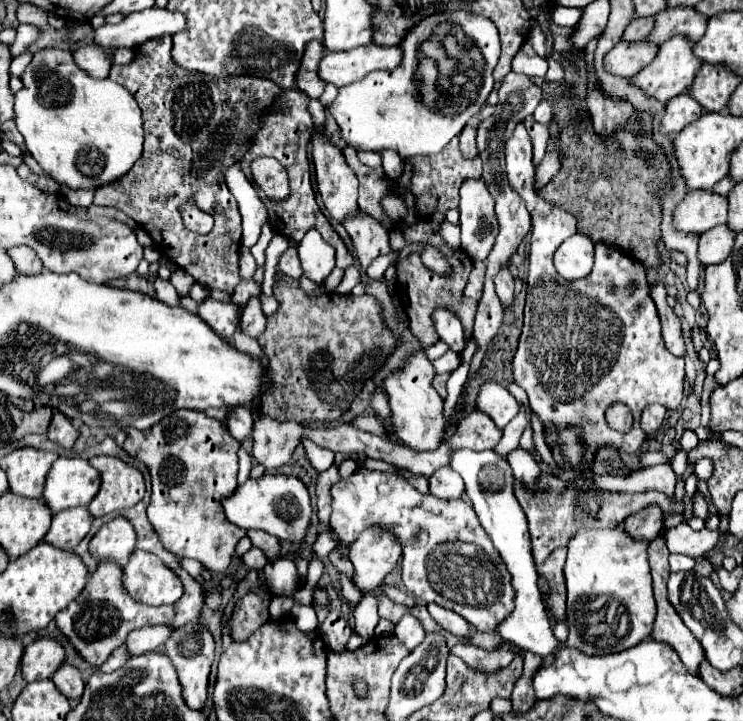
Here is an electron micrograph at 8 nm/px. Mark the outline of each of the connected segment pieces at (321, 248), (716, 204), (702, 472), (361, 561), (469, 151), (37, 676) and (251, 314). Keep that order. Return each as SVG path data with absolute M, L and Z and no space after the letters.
M309 230L297 246L303 276L313 282L323 282L335 268L335 248L323 242L317 230Z
M691 190L675 210L675 228L679 232L703 234L709 228L727 222L727 198L709 190Z
M703 458L694 465L693 473L699 480L708 480L713 473L713 463L710 459Z
M367 528L351 544L349 560L355 566L357 588L377 588L401 556L399 540L383 528Z
M467 124L463 128L463 132L459 134L461 138L461 144L459 144L459 150L465 158L473 158L477 156L477 148L475 148L475 126L473 124Z
M37 638L25 646L21 658L21 672L27 682L45 680L55 674L55 670L65 660L65 648L55 638Z
M251 296L249 302L245 304L245 310L243 310L243 316L241 316L241 328L247 330L247 334L251 334L253 338L259 338L259 334L263 334L265 314L261 310L259 296Z

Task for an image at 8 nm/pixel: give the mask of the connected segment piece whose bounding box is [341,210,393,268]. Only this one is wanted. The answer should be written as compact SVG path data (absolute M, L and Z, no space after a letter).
M357 210L357 214L347 216L341 224L349 232L363 268L367 268L375 256L393 254L393 248L389 246L387 228L371 214Z

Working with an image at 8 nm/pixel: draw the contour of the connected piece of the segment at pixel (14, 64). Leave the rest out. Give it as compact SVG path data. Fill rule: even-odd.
M30 52L22 54L12 59L10 64L10 73L13 73L17 77L21 77L26 67L31 62L33 55Z

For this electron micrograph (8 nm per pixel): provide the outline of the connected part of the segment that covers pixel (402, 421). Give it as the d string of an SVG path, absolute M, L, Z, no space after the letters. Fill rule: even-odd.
M417 352L409 358L403 370L387 376L385 380L391 406L391 430L405 446L415 450L437 450L447 428L447 420L443 416L443 398L433 388L433 378L435 370L431 362L423 352Z

